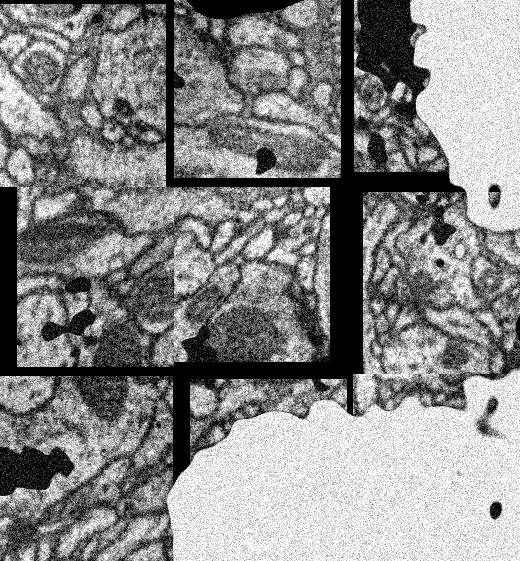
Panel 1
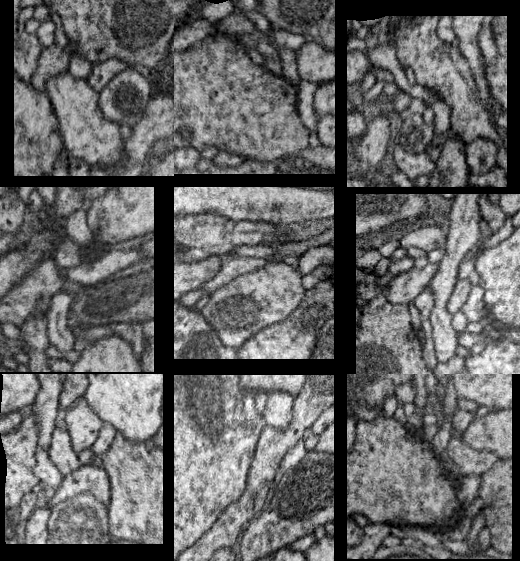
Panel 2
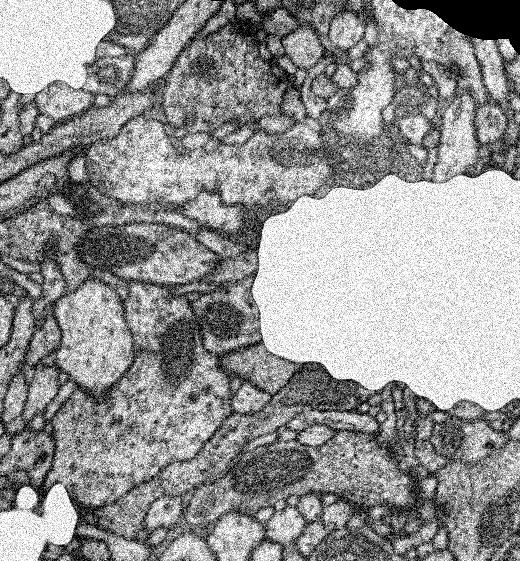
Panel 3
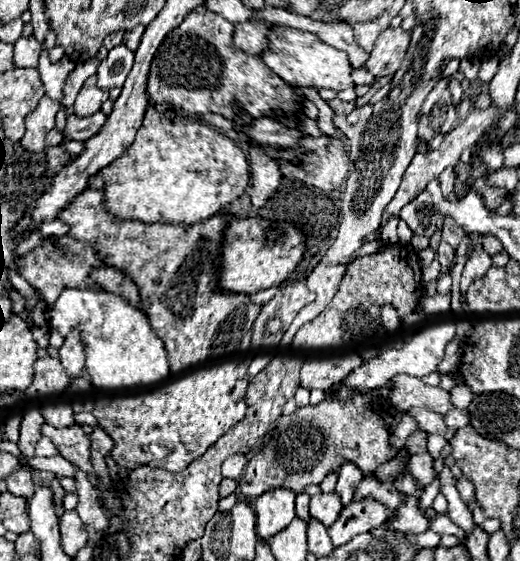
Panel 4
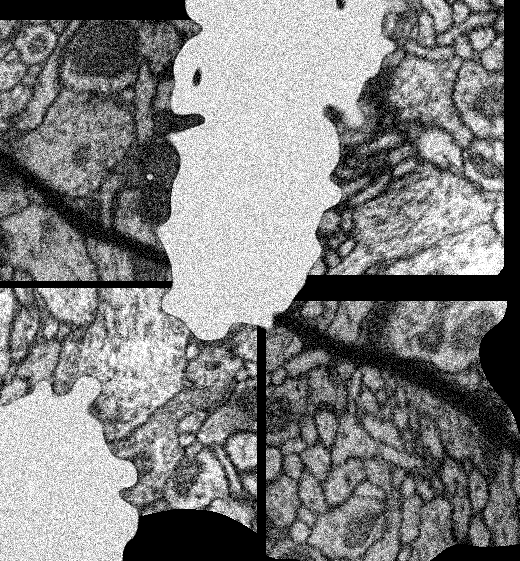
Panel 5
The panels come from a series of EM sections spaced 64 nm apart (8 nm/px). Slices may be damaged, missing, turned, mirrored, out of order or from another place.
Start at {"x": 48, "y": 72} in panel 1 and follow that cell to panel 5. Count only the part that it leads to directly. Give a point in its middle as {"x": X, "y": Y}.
{"x": 36, "y": 44}

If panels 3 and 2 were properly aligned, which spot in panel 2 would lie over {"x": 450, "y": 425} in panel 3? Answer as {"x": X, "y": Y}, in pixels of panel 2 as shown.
{"x": 486, "y": 421}

